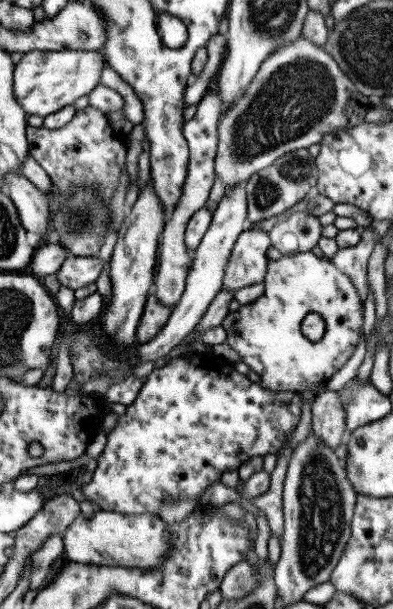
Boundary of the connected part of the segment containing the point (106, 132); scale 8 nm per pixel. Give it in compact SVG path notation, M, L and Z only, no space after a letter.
M87 105L85 109L75 111L72 120L59 129L28 126L25 130L29 156L46 172L62 198L72 198L74 186L82 184L93 184L100 200L109 201L113 197L112 187L118 184L121 170L125 169L128 134L114 131L106 120L104 114Z

